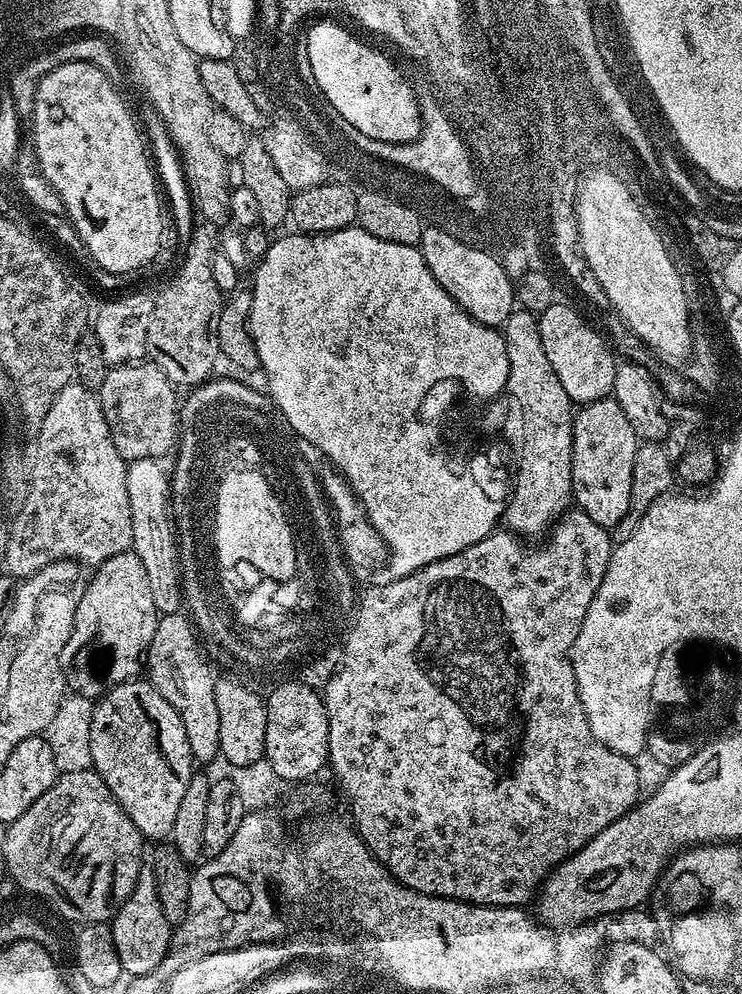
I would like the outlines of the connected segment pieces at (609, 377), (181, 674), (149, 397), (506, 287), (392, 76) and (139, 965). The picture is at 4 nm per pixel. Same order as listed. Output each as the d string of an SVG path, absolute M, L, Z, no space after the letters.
M563 302L549 306L539 313L538 319L542 350L546 350L546 358L550 358L550 366L554 366L554 374L558 374L558 382L562 382L562 390L566 390L573 405L583 406L611 397L618 360L612 357L607 342Z
M183 611L169 612L156 621L154 638L148 644L146 653L146 679L153 684L174 706L182 726L186 726L186 738L190 742L193 761L197 765L207 766L216 755L220 754L218 738L218 702L216 701L217 677L212 676L212 668L204 661L202 653L196 649L198 632Z
M137 362L109 367L105 380L98 389L98 395L106 426L110 426L110 438L114 438L114 446L123 460L160 460L168 451L171 453L177 447L175 391L177 389L172 380L166 378L166 374L162 374L162 370L154 363Z
M430 234L422 241L424 261L434 278L450 294L457 306L467 315L472 316L487 328L499 329L512 316L517 307L514 280L507 276L507 271L490 258L483 248L466 245L452 238L450 234L440 236Z
M316 24L308 32L308 49L311 72L316 79L319 93L329 100L354 128L362 130L370 138L378 138L387 144L406 144L418 139L421 134L422 115L415 90L409 84L409 77L400 73L382 53L356 36L351 36L340 24Z
M141 871L128 901L115 909L110 927L118 958L129 977L141 976L160 965L170 947L170 925L162 914L162 906L158 906L158 894L151 871Z

